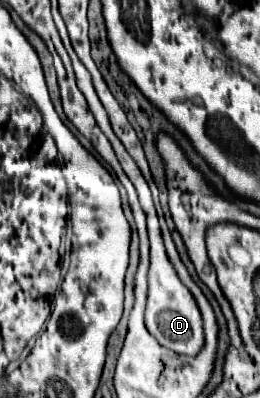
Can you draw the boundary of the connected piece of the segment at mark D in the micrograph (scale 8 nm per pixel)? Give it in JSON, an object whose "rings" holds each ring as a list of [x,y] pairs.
{"rings":[[[56,19],[56,25],[58,25],[58,31],[60,31],[60,37],[62,37],[62,43],[72,59],[72,65],[74,65],[74,73],[76,73],[76,83],[78,83],[78,89],[82,91],[82,95],[86,97],[88,101],[88,107],[98,123],[98,127],[102,129],[102,133],[108,137],[108,141],[112,143],[114,151],[116,151],[116,157],[122,165],[122,169],[126,171],[128,179],[132,181],[132,185],[136,187],[136,193],[138,193],[138,199],[140,199],[140,205],[146,213],[146,219],[148,219],[148,237],[150,237],[150,269],[148,269],[148,301],[146,301],[146,313],[144,313],[144,323],[146,323],[146,329],[158,339],[160,345],[180,353],[180,355],[196,355],[196,351],[200,351],[200,347],[204,345],[204,331],[202,331],[202,319],[200,319],[200,311],[196,307],[196,301],[192,299],[190,291],[182,285],[182,281],[178,279],[174,267],[170,265],[168,257],[166,257],[166,251],[164,251],[164,243],[162,243],[162,235],[160,235],[160,227],[158,227],[158,217],[156,217],[156,209],[154,209],[154,203],[152,203],[152,195],[150,195],[150,189],[148,189],[148,183],[146,179],[142,177],[140,169],[136,167],[136,163],[132,161],[132,157],[126,153],[124,145],[120,143],[120,139],[116,139],[112,127],[110,127],[110,121],[108,121],[108,115],[92,87],[92,79],[88,75],[88,69],[80,63],[80,59],[76,57],[70,41],[68,41],[68,33],[66,33],[66,27],[62,25],[60,19]]]}

